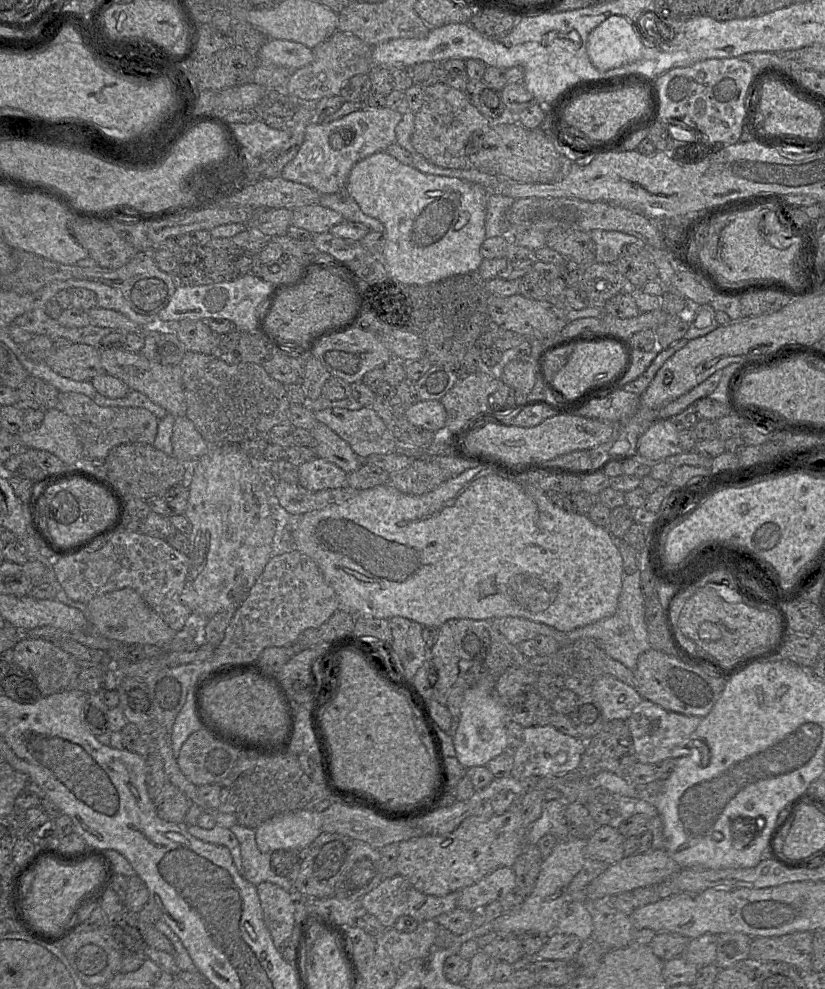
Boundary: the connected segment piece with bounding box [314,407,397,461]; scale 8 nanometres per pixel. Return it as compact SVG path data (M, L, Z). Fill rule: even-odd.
M334 407L314 411L314 416L318 422L327 425L346 441L362 461L365 461L369 456L374 454L387 454L396 450L397 440L372 407L362 407L359 410Z

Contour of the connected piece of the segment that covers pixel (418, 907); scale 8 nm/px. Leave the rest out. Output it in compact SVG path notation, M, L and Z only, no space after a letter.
M400 875L384 878L381 883L361 898L362 909L374 915L379 922L389 929L401 916L411 916L418 922L434 922L441 914L457 907L458 892L445 896L426 895L418 891L408 880Z

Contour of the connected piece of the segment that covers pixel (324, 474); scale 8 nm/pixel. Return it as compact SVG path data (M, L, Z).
M316 457L298 467L298 484L311 492L347 486L347 473L335 464Z

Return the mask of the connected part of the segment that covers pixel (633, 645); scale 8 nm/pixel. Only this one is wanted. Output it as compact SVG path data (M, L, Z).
M640 570L635 571L631 575L624 575L616 612L610 617L572 630L567 634L568 640L570 642L578 639L594 640L611 659L620 662L630 670L634 670L638 657L651 649L644 621L644 597L640 582Z

